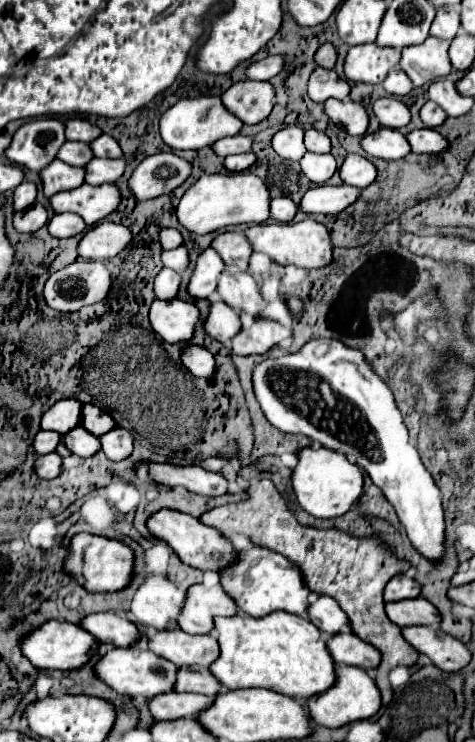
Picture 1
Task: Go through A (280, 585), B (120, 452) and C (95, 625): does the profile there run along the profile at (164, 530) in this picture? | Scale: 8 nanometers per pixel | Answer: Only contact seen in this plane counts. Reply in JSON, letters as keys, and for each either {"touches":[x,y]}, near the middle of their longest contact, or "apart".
{"A":{"touches":[232,565]},"B":"apart","C":"apart"}

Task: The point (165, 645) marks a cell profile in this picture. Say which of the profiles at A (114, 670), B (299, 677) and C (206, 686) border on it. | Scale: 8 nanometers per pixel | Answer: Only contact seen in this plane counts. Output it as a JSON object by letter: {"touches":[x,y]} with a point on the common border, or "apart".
{"A":{"touches":[163,657]},"B":{"touches":[219,648]},"C":{"touches":[194,667]}}

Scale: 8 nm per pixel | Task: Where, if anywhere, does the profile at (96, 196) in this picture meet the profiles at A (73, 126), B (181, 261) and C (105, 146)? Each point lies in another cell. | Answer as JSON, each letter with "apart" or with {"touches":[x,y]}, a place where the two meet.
{"A":"apart","B":"apart","C":"apart"}

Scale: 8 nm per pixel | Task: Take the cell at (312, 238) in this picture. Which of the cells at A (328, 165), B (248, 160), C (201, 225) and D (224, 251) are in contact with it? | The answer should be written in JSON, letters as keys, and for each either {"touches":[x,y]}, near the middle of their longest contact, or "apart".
{"A":"apart","B":"apart","C":{"touches":[254,224]},"D":{"touches":[247,237]}}

